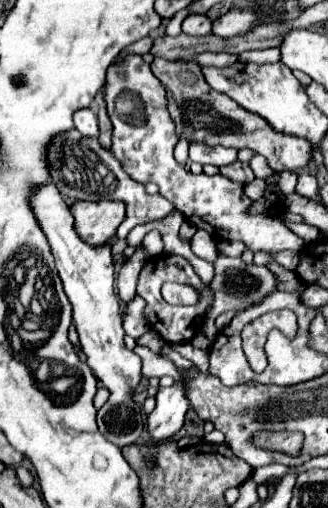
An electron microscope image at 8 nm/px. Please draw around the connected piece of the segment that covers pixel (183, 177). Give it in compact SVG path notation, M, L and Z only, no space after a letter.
M128 54L110 66L104 84L104 100L114 126L112 152L122 164L124 172L136 182L158 184L160 194L168 198L190 224L196 228L206 228L216 240L240 240L250 252L282 252L304 248L304 242L280 220L246 214L250 200L242 194L240 184L224 178L222 174L194 176L174 160L172 152L178 136L166 110L166 88L158 82L150 70L150 64L146 64L142 56Z

